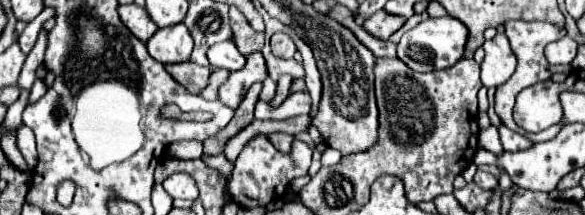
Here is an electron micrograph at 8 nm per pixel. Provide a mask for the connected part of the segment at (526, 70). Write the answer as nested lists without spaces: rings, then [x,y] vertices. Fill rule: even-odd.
[[[510,20],[510,22],[506,22],[504,26],[506,26],[506,36],[508,36],[508,40],[510,40],[510,46],[512,46],[516,58],[518,58],[518,66],[516,66],[516,72],[510,76],[510,80],[504,82],[502,86],[498,86],[498,90],[496,90],[496,114],[500,116],[500,120],[502,120],[504,126],[508,126],[510,130],[514,130],[514,132],[526,136],[526,138],[532,140],[532,142],[552,140],[559,133],[562,124],[551,126],[538,132],[538,134],[530,134],[530,132],[524,132],[524,130],[512,120],[512,108],[514,108],[516,96],[518,96],[524,88],[528,88],[528,86],[532,86],[532,84],[536,84],[536,82],[544,82],[544,80],[550,78],[550,74],[548,74],[548,62],[546,62],[546,58],[544,58],[544,46],[546,46],[548,42],[554,42],[554,40],[564,38],[564,36],[566,36],[566,28],[560,28],[560,26],[556,26],[556,24],[550,24],[550,22],[524,22],[524,20],[522,20],[522,22],[512,22],[512,20]]]

